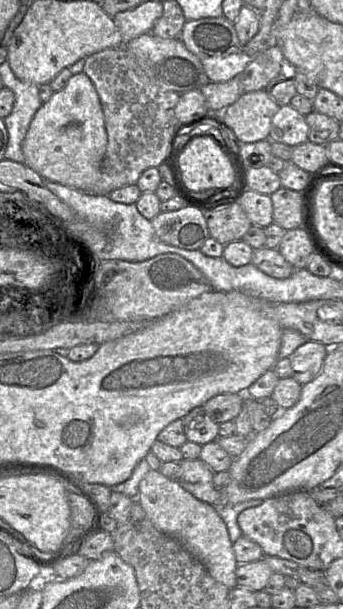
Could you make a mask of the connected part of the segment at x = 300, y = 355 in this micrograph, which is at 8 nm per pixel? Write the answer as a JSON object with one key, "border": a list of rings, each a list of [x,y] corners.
{"border":[[[307,340],[289,356],[292,377],[301,385],[311,382],[321,372],[326,356],[326,345]]]}

